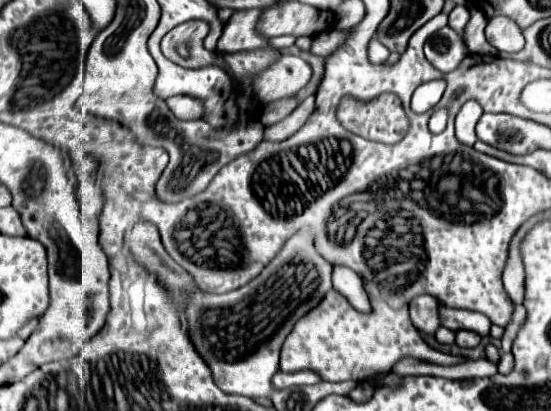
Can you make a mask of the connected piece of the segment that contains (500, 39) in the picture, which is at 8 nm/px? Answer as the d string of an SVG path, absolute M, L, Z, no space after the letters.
M495 16L485 28L485 36L499 52L519 52L525 46L521 28L507 16Z

